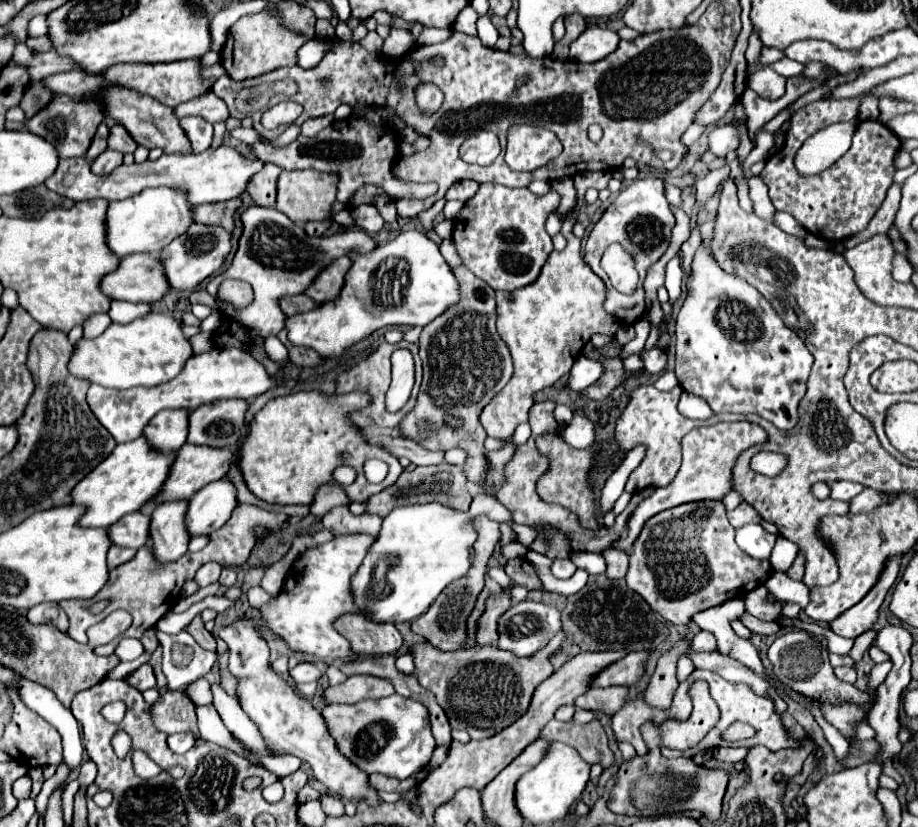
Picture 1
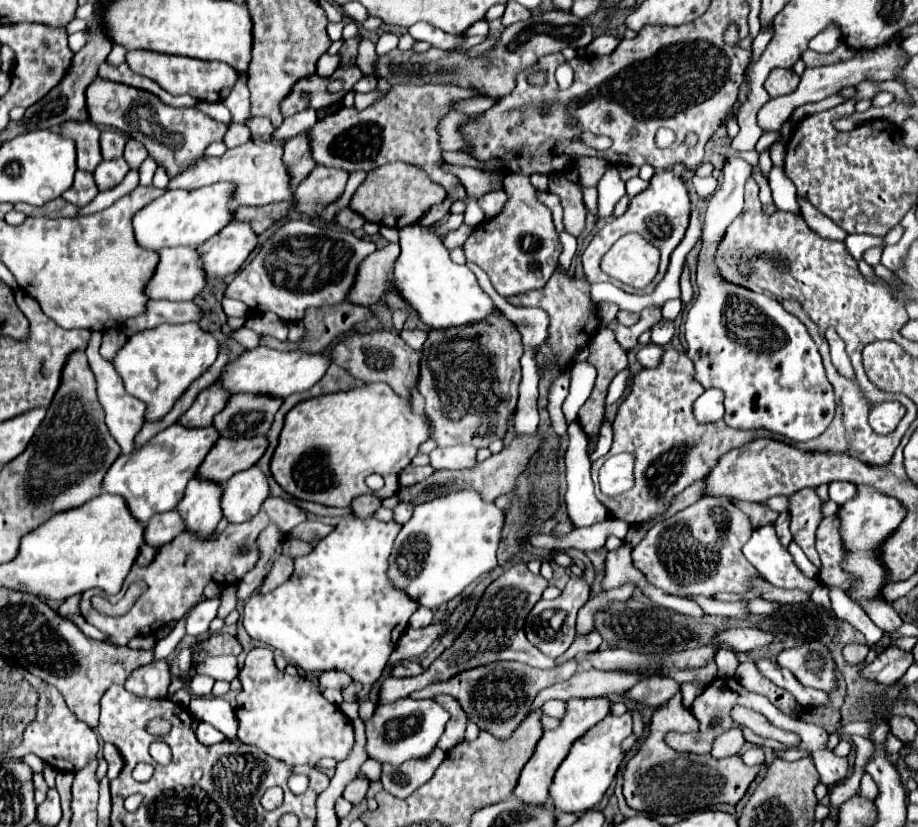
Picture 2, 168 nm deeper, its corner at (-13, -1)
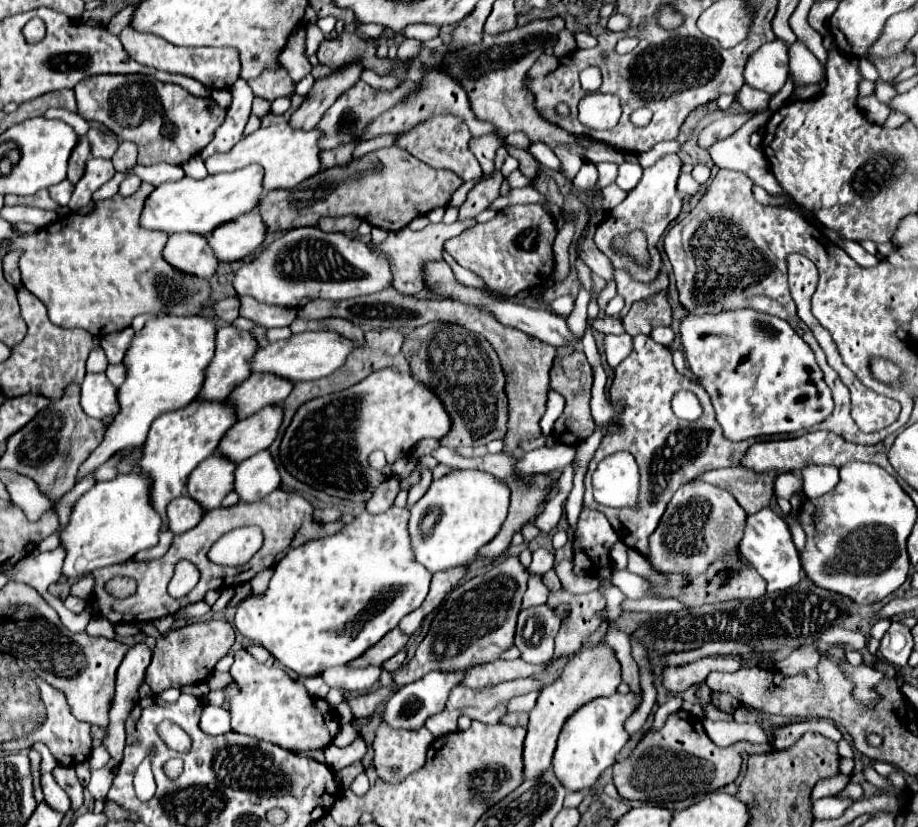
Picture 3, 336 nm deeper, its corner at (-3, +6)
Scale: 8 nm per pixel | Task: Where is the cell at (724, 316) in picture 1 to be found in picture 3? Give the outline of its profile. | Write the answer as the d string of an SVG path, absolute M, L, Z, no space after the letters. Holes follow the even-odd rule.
M755 309L721 311L719 315L685 315L681 321L681 347L689 369L701 379L711 397L717 421L731 441L761 435L797 433L821 423L833 411L833 397L823 381L811 347L781 317Z

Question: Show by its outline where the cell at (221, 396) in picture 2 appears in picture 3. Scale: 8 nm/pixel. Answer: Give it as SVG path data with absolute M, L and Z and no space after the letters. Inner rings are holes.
M233 325L219 329L215 357L207 365L207 375L203 379L203 391L199 391L195 401L223 401L223 399L227 399L227 395L251 375L247 359L255 353L255 349L257 349L257 343L253 341L253 337L247 331L239 331Z

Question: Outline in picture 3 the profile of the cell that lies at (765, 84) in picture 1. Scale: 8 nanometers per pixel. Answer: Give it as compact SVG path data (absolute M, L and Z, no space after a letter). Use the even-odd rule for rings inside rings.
M781 39L759 47L745 65L745 83L775 95L787 81L789 57L787 47Z

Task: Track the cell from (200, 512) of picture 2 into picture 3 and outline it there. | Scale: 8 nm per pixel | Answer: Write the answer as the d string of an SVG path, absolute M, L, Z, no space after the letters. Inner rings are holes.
M213 453L191 471L187 479L187 495L195 499L203 511L219 507L223 497L233 489L233 471L235 465L229 459Z

